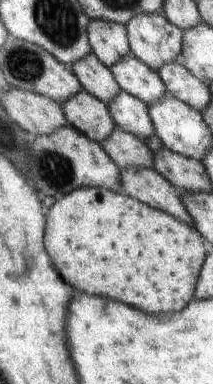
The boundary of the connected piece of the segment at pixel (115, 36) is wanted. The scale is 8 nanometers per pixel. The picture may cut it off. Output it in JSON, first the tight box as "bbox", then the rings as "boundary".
{"bbox":[88,20,131,69],"boundary":[[[91,20],[88,36],[92,53],[109,69],[118,58],[124,58],[124,54],[131,54],[126,27],[118,22]]]}

